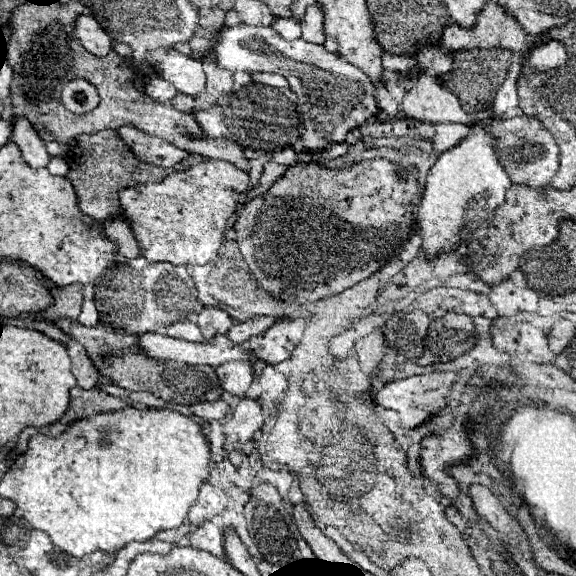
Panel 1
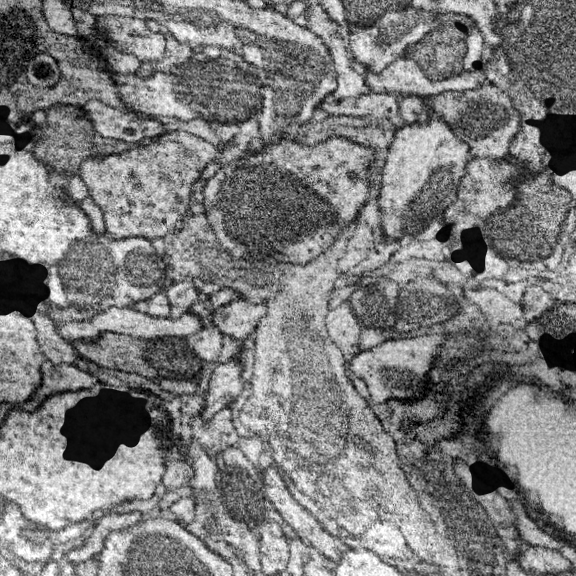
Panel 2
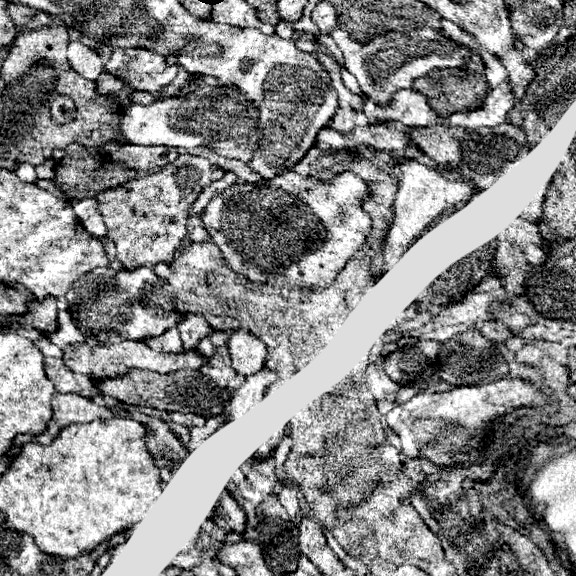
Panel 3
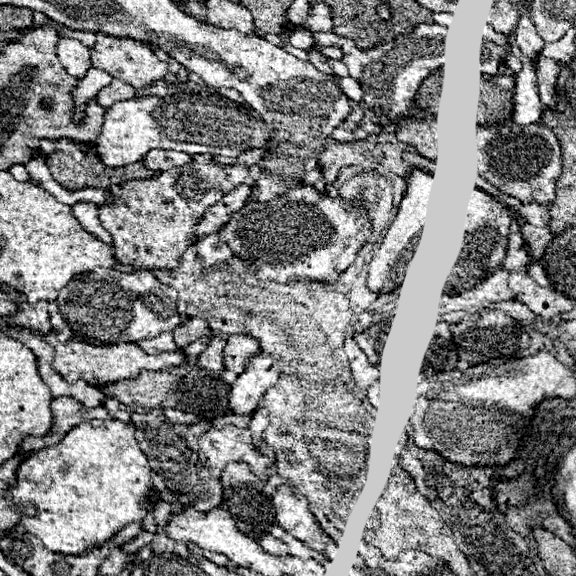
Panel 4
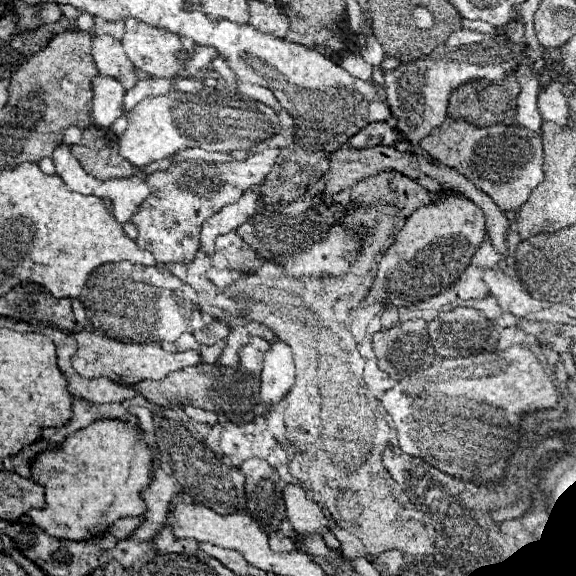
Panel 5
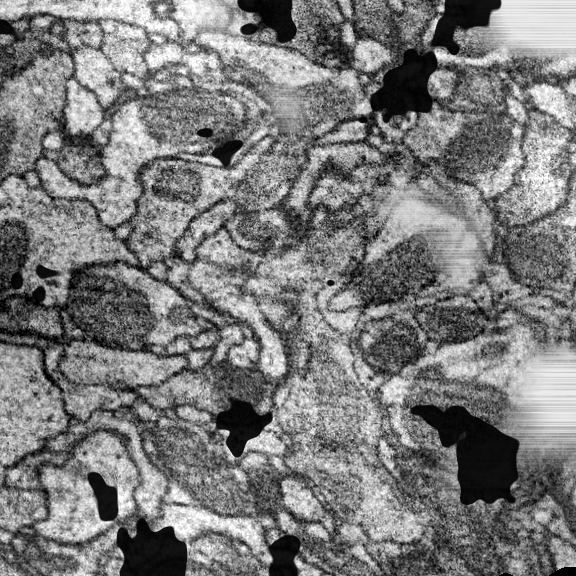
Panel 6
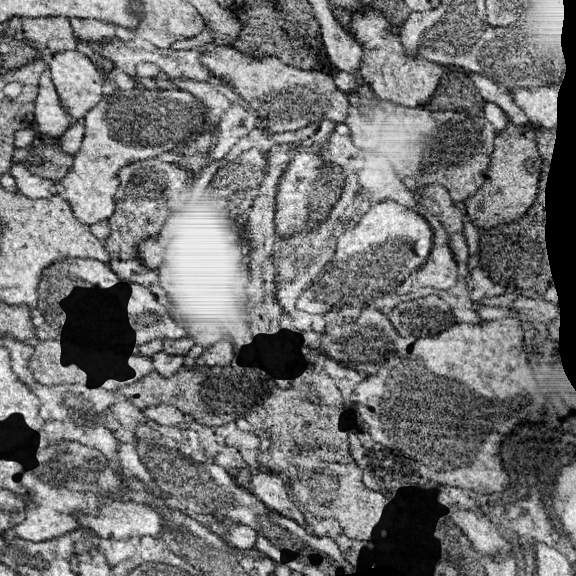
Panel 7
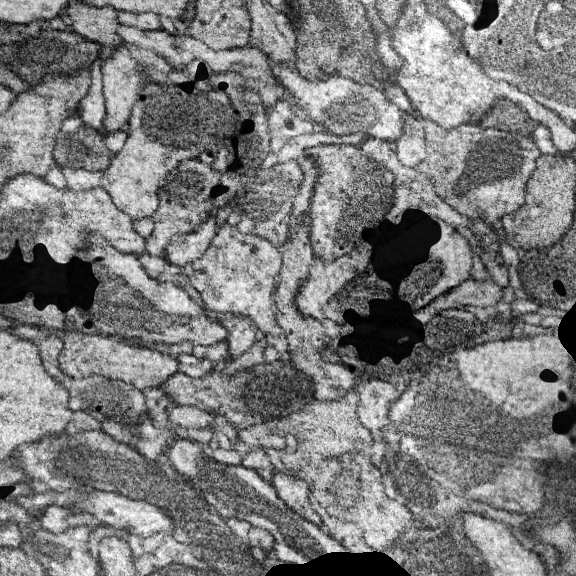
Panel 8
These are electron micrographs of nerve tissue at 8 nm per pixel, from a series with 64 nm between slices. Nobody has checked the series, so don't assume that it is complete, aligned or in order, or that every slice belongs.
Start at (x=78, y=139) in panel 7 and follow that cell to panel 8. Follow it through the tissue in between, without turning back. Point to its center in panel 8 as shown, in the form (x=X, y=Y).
(x=115, y=142)

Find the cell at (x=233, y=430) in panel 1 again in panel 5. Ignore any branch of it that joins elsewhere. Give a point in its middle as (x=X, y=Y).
(x=279, y=375)

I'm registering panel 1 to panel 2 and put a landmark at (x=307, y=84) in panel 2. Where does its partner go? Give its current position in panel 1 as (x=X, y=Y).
(x=343, y=115)

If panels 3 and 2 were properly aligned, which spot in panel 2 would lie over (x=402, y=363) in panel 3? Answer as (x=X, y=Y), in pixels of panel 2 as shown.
(x=364, y=308)

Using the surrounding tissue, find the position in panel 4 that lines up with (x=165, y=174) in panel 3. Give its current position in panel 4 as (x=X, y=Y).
(x=172, y=179)

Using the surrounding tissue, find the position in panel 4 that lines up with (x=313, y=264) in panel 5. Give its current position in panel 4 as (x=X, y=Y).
(x=303, y=265)

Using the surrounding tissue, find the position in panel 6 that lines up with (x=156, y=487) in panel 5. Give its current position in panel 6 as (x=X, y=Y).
(x=156, y=490)

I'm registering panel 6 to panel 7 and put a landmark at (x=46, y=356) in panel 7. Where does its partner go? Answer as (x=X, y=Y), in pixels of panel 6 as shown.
(x=72, y=356)

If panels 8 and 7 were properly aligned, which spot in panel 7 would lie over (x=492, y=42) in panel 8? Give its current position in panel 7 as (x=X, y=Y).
(x=441, y=26)

